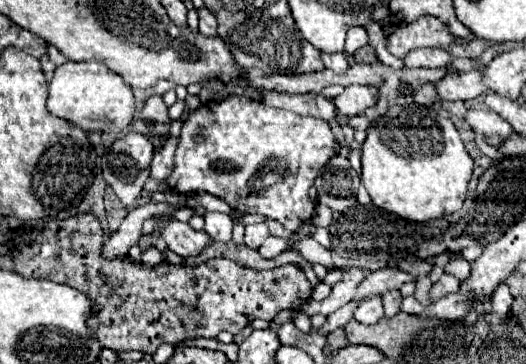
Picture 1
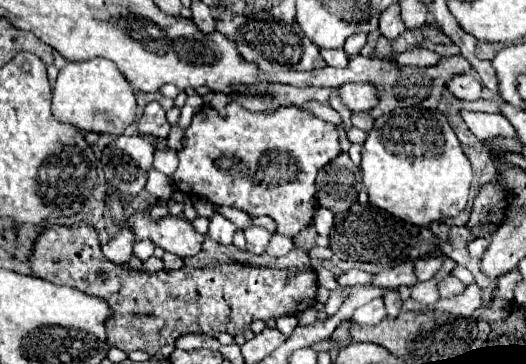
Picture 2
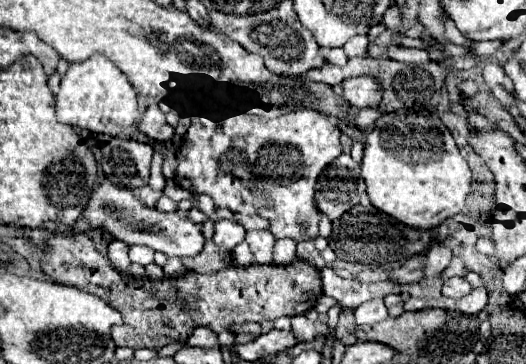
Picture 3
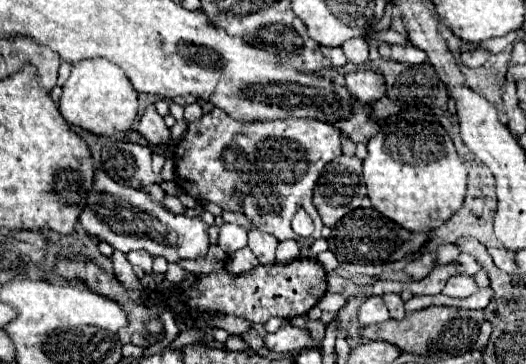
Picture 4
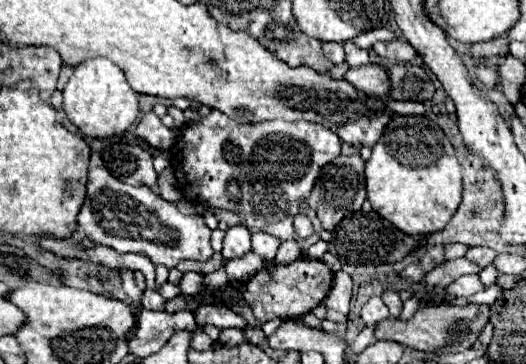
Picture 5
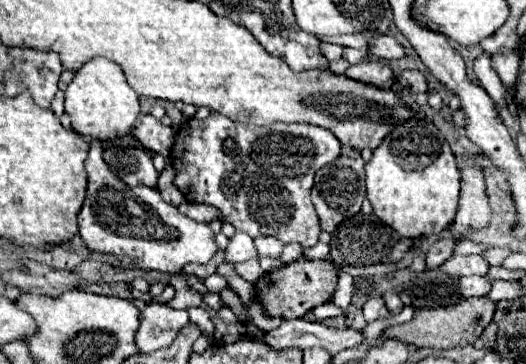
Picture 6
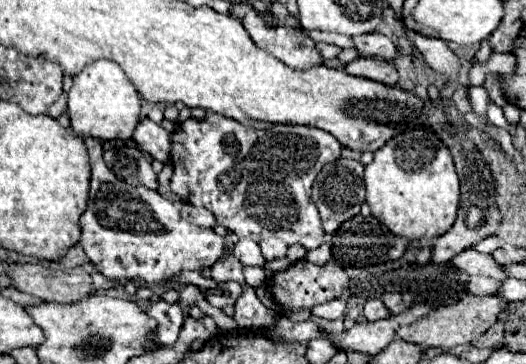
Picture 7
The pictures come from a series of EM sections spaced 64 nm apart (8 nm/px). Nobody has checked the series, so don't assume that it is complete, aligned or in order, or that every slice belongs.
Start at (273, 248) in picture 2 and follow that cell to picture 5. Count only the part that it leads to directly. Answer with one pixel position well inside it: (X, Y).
(289, 252)

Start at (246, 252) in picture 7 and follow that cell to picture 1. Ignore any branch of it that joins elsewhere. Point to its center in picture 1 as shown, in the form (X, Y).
(219, 226)

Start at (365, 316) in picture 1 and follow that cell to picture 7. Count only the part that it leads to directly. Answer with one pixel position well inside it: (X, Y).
(375, 311)

